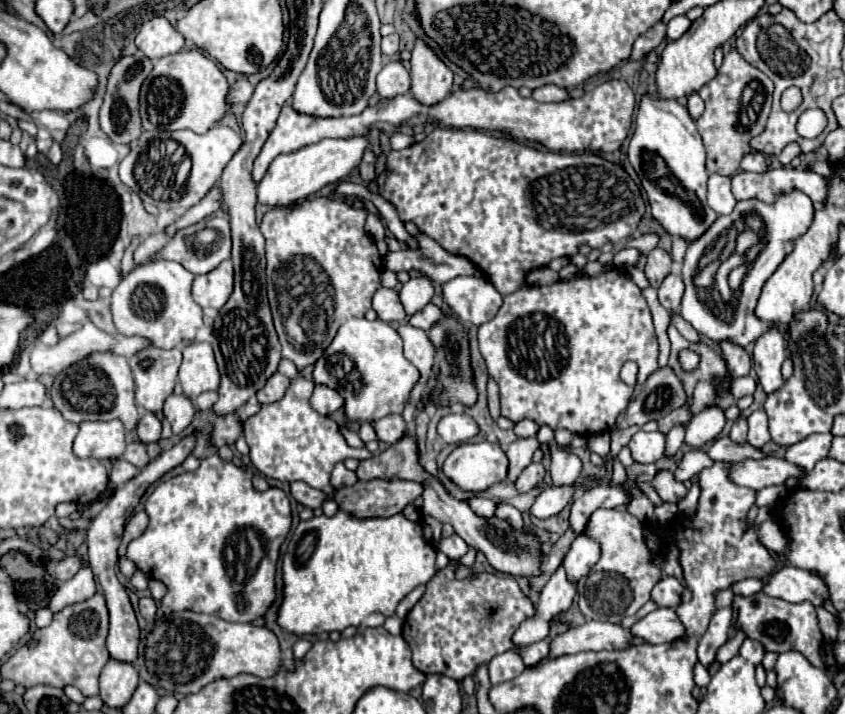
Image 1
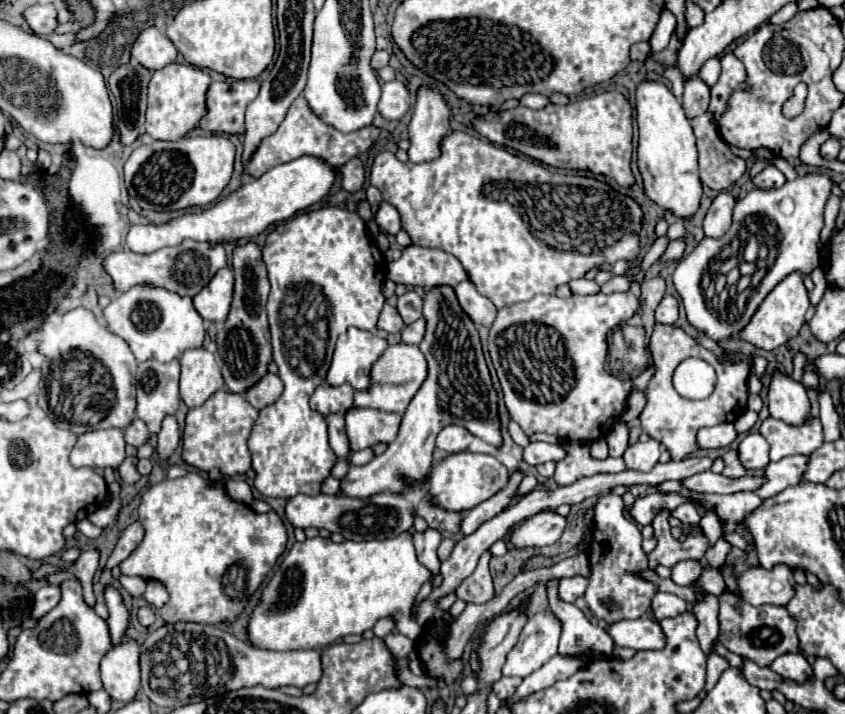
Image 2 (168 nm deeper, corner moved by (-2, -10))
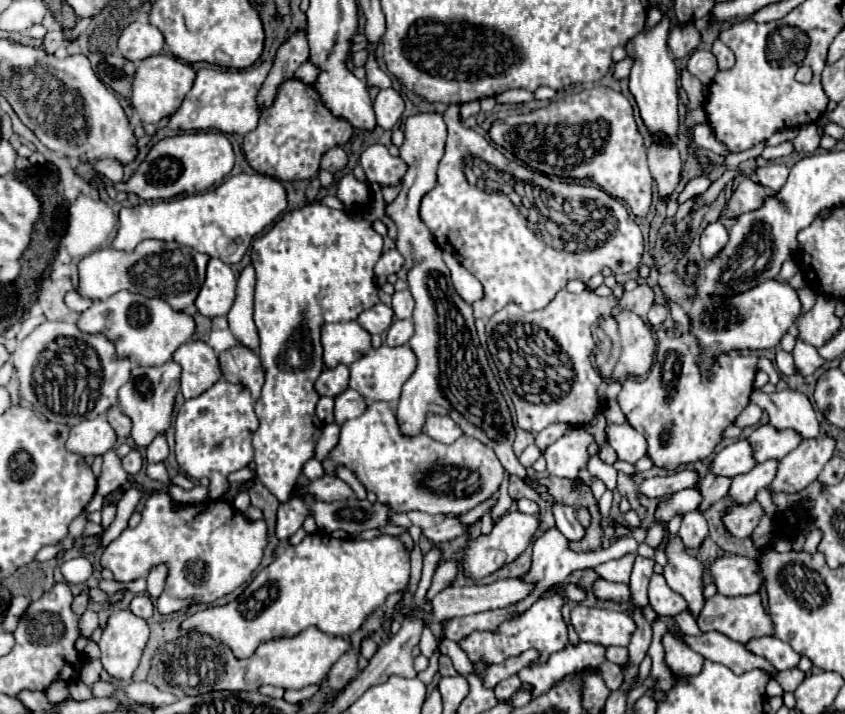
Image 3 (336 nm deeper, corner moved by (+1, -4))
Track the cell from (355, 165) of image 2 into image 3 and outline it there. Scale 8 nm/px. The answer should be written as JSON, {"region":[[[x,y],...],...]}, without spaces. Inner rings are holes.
{"region":[[[332,148],[332,150],[328,150],[328,154],[324,154],[320,168],[328,170],[332,174],[338,174],[346,168],[346,162],[348,162],[348,154],[342,148]]]}

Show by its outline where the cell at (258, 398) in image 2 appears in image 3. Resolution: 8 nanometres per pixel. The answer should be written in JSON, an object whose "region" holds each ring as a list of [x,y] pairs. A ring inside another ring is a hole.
{"region":[[[234,346],[220,354],[220,368],[222,376],[228,382],[244,384],[250,390],[252,400],[260,398],[260,390],[264,384],[264,370],[258,354],[254,354],[244,346]]]}

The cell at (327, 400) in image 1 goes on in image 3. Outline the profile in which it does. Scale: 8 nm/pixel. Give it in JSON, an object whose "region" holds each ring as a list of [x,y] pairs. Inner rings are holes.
{"region":[[[336,366],[332,370],[324,370],[320,378],[316,380],[314,388],[320,396],[330,396],[336,398],[344,390],[348,390],[348,380],[350,380],[350,370],[348,366]]]}

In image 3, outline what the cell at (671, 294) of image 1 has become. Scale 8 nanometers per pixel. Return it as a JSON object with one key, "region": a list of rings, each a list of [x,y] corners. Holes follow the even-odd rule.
{"region":[[[654,304],[652,310],[648,312],[648,322],[652,324],[652,328],[660,328],[666,322],[668,314],[670,314],[670,308],[666,304]]]}

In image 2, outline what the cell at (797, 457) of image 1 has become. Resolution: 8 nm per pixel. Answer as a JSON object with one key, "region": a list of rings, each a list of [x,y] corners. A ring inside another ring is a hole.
{"region":[[[787,456],[779,462],[769,462],[763,470],[765,482],[755,490],[757,496],[769,498],[785,490],[787,486],[801,484],[801,476],[807,470],[807,456]]]}

